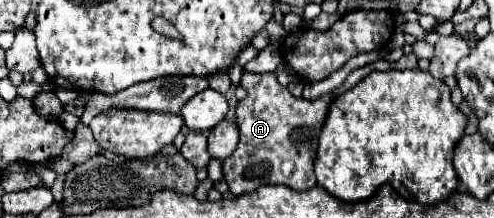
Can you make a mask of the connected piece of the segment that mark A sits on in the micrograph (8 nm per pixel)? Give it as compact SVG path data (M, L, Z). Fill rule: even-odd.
M243 71L241 87L247 89L247 97L237 103L237 127L239 145L227 161L223 161L223 179L229 191L237 197L251 193L261 185L287 185L295 191L307 191L317 185L313 173L315 147L319 141L321 127L325 123L333 93L325 93L315 101L293 97L287 87L281 87L275 73L249 73ZM293 161L295 169L289 177L283 177L281 163Z

